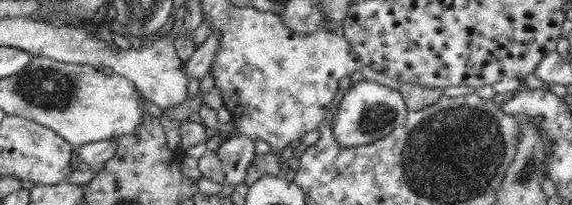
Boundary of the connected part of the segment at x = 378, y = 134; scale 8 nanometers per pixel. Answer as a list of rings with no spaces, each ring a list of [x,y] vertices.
[[[359,80],[353,83],[337,107],[332,122],[332,133],[339,146],[344,149],[357,149],[383,140],[397,127],[406,123],[408,110],[398,89],[385,87],[378,81]]]

